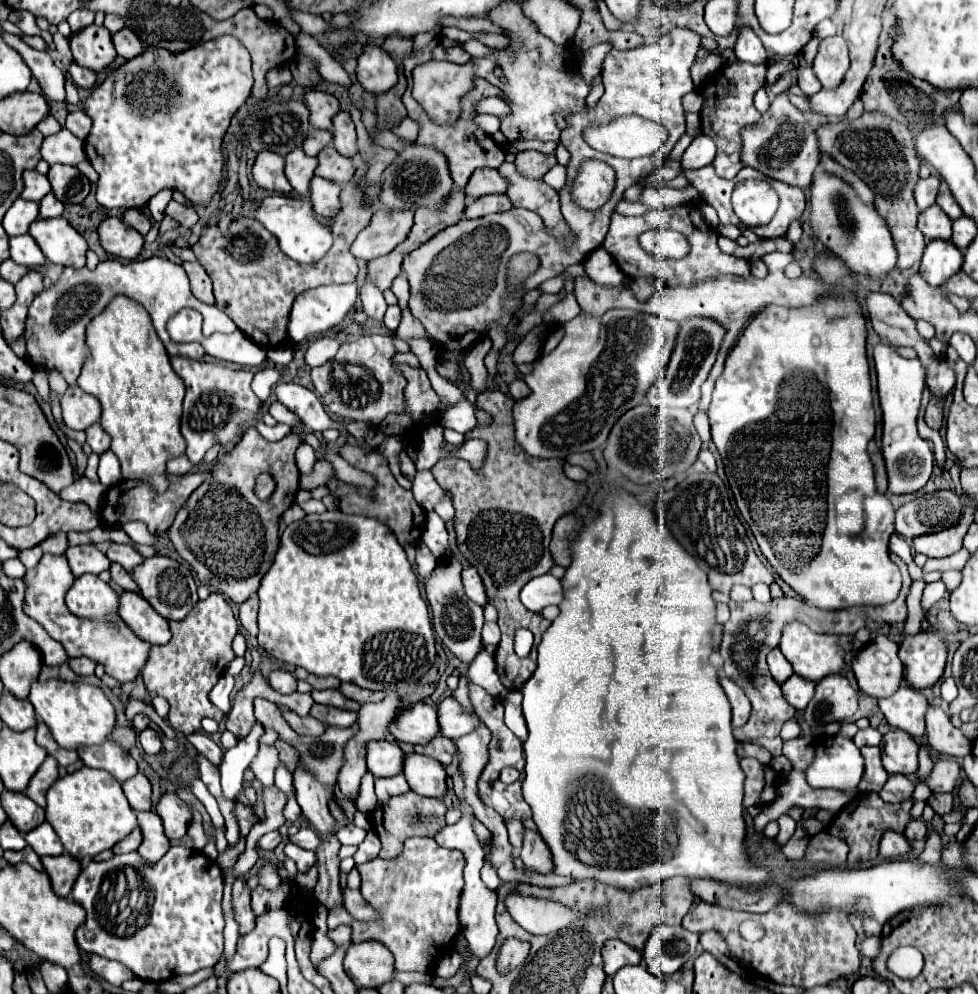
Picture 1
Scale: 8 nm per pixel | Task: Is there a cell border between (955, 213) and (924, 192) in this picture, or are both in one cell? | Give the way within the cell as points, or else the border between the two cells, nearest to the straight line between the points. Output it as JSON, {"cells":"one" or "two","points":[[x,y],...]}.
{"cells":"two","points":[[936,204],[936,198],[941,183],[943,181]]}

